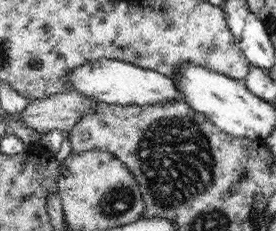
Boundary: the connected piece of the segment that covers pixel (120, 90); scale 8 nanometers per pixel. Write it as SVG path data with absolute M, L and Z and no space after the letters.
M99 59L73 70L69 74L73 81L72 90L96 98L99 103L109 105L157 106L159 103L186 102L183 91L175 80L155 69L141 68L139 65L117 59Z

